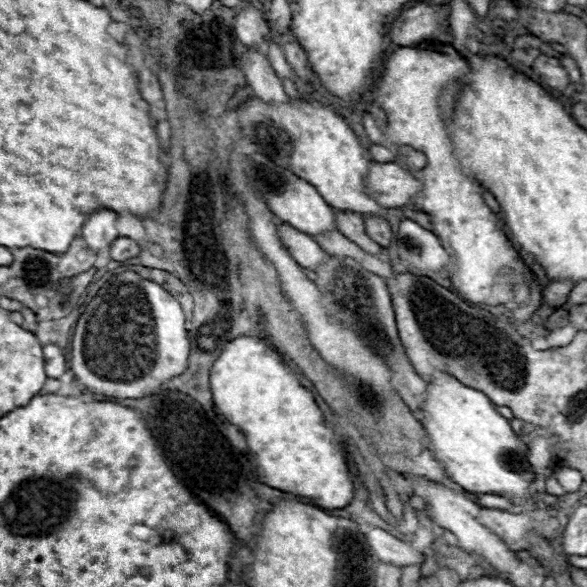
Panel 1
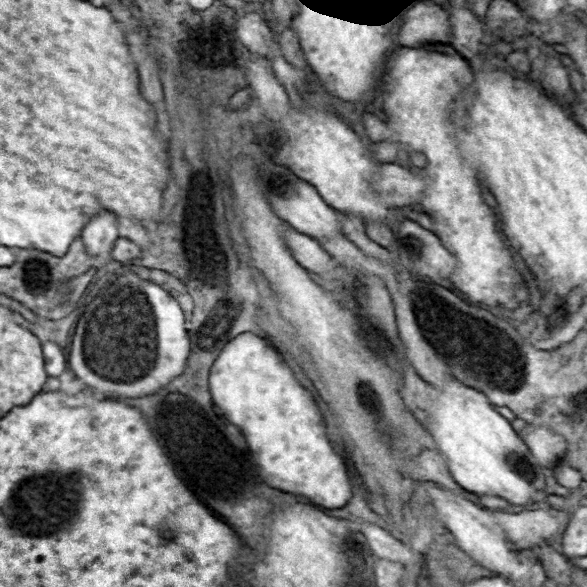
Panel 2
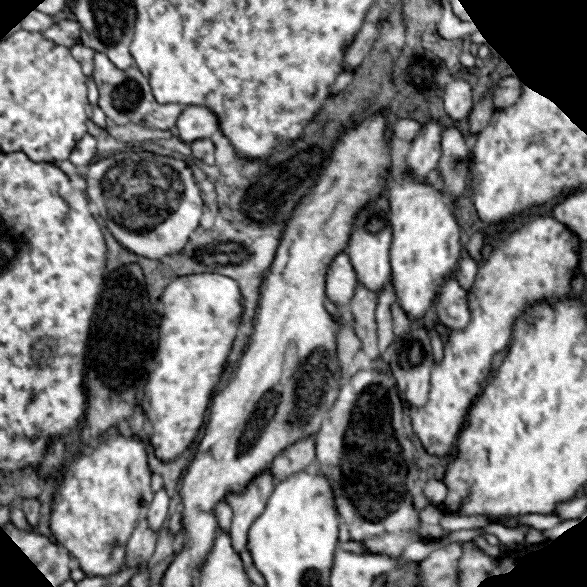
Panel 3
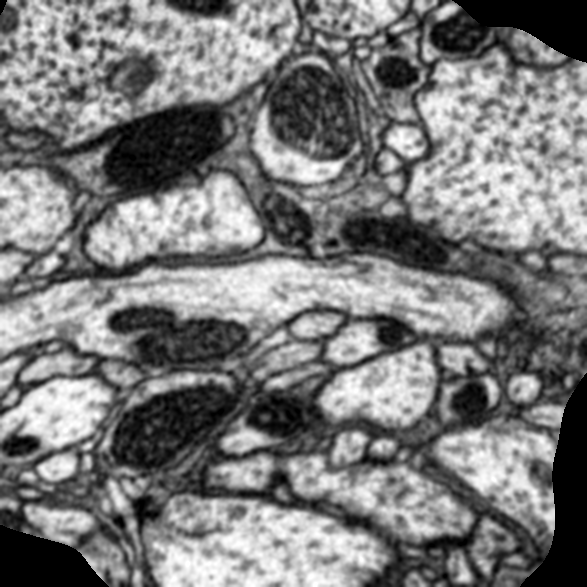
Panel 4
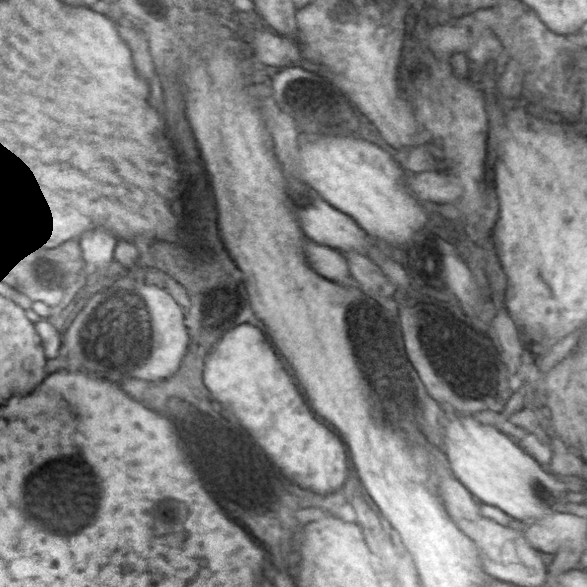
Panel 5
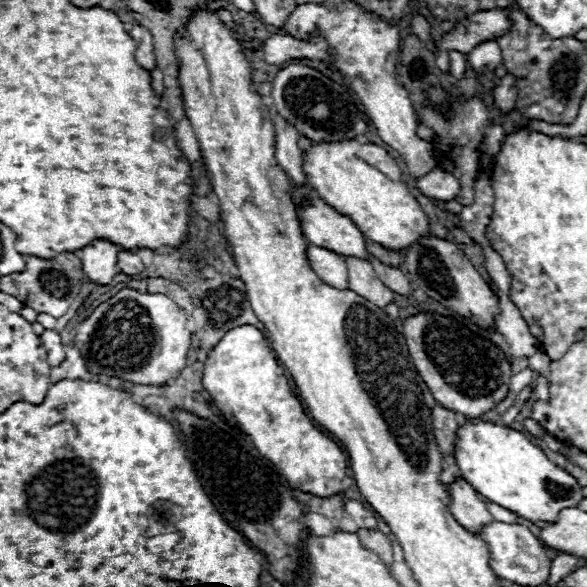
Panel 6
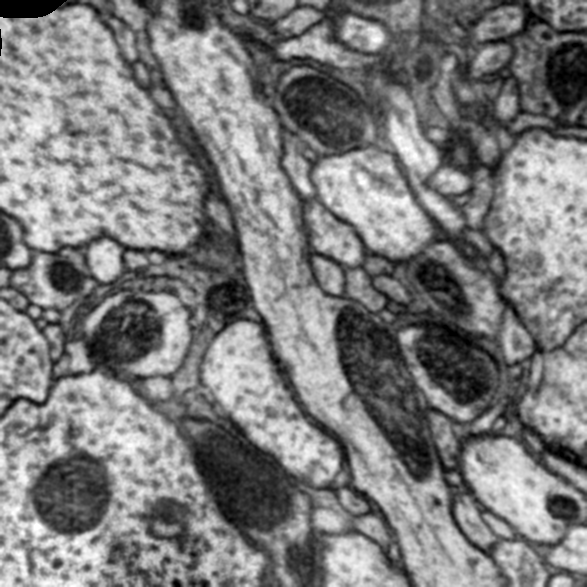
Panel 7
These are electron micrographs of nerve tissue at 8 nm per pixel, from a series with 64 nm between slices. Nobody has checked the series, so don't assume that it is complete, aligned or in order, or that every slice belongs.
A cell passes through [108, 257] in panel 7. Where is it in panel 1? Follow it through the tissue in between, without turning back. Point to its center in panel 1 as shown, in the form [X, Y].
[100, 230]

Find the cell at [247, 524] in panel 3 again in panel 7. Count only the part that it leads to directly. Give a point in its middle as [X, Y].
[466, 515]

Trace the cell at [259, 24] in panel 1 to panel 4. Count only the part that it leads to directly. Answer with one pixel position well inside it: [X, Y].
[523, 388]

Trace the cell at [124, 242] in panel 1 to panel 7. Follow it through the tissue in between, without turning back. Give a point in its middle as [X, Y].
[134, 261]

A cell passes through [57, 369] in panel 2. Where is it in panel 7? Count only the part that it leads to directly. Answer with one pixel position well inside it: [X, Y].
[55, 334]

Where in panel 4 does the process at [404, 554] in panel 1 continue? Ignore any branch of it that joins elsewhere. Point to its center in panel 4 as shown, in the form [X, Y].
[45, 265]

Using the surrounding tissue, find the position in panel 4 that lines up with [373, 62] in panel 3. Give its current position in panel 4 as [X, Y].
[546, 281]

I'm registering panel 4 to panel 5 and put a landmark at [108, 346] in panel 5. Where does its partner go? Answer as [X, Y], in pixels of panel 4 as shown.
[303, 94]

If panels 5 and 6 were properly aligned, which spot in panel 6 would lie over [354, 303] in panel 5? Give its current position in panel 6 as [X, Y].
[352, 308]

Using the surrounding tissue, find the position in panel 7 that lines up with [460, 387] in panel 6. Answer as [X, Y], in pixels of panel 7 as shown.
[453, 387]

